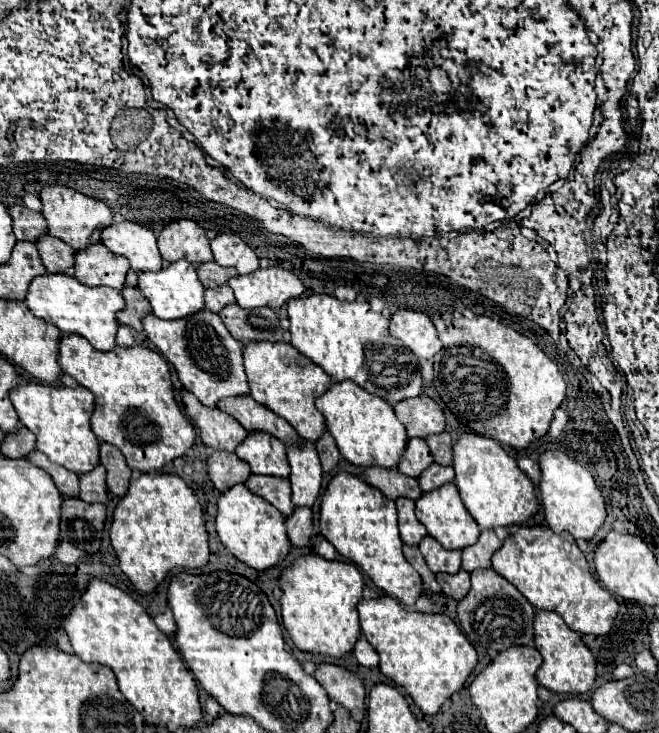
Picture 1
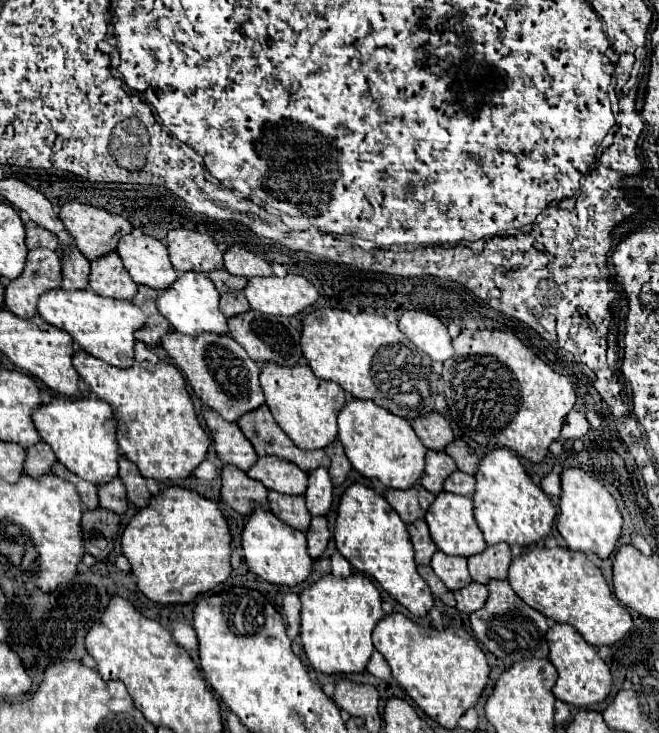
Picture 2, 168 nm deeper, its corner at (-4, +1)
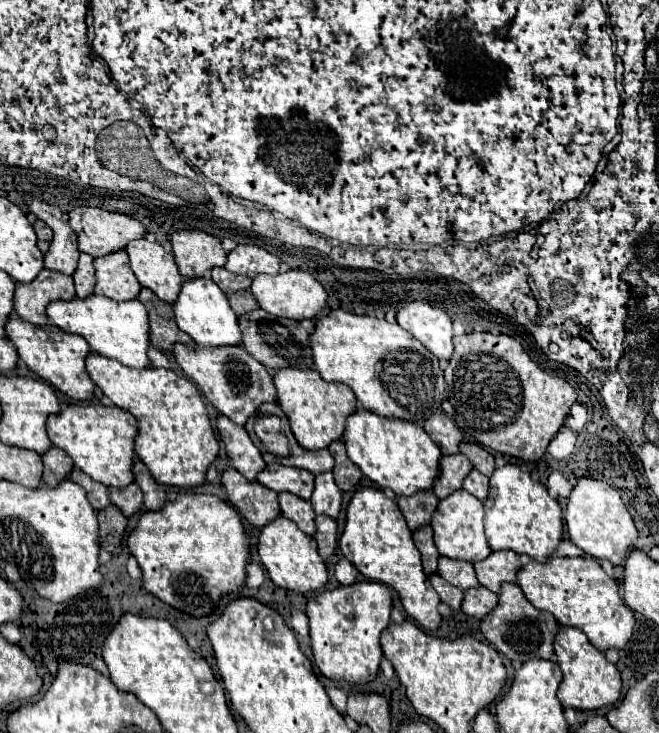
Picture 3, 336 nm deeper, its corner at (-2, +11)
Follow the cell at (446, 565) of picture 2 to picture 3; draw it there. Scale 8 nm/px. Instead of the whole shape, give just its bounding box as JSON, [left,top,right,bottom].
[437,555,479,591]

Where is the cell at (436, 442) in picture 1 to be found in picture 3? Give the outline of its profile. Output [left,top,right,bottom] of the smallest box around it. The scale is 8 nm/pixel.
[459,441,495,475]

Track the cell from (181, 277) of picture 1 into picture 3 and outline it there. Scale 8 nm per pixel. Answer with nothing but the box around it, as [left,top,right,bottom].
[173,277,241,345]

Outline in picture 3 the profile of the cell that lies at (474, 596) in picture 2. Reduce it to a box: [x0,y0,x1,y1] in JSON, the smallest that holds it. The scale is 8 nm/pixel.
[461,585,497,619]

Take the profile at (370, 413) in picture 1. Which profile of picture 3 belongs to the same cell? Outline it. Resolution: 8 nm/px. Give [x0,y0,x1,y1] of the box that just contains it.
[343,409,441,495]

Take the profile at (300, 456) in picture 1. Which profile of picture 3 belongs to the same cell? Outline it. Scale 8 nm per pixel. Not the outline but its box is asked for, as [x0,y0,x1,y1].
[311,471,341,517]

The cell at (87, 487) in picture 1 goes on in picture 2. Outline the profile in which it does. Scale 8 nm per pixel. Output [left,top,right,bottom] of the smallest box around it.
[99,479,129,515]

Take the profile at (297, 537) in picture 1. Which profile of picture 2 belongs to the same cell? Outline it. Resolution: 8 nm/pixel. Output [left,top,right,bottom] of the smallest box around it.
[307,517,331,559]

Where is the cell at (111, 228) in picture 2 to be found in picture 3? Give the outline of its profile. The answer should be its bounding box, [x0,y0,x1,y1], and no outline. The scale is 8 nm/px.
[69,207,145,257]

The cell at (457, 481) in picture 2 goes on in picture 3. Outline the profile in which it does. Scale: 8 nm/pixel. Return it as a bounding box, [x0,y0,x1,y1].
[463,469,487,501]

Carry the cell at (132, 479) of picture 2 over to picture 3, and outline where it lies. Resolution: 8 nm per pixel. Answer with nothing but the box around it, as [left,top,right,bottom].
[133,459,167,511]

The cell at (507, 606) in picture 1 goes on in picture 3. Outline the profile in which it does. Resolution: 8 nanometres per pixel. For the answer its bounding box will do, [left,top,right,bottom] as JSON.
[479,583,559,661]

